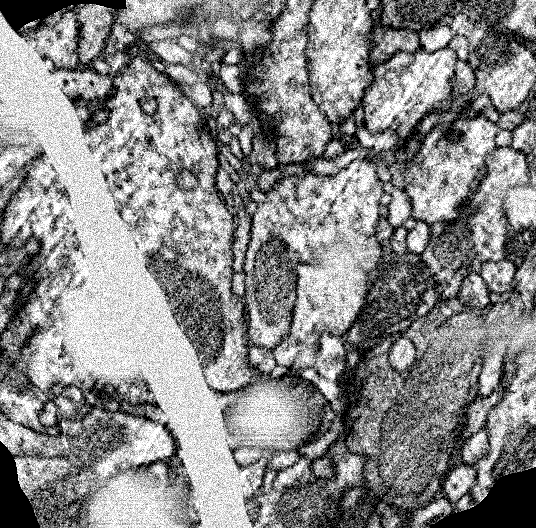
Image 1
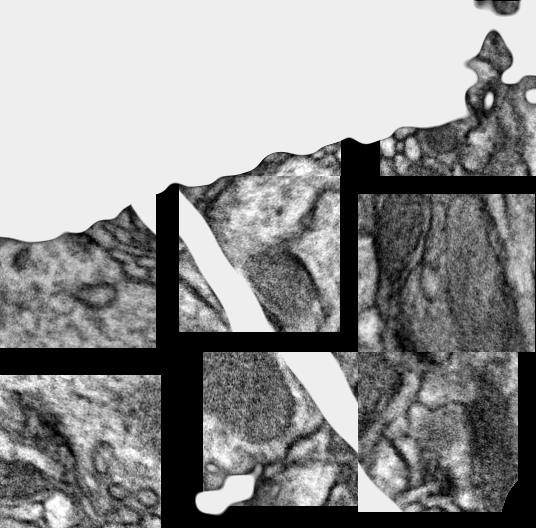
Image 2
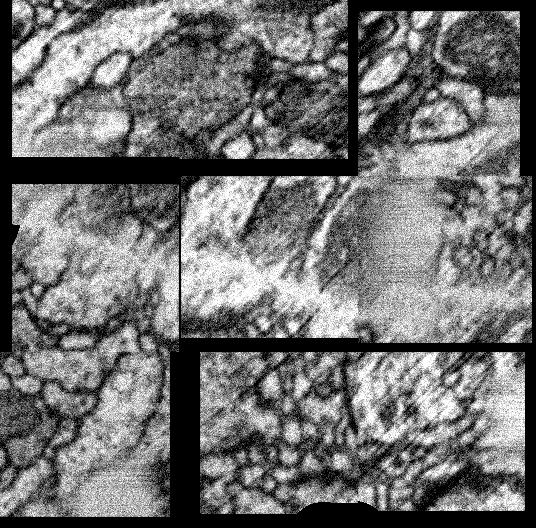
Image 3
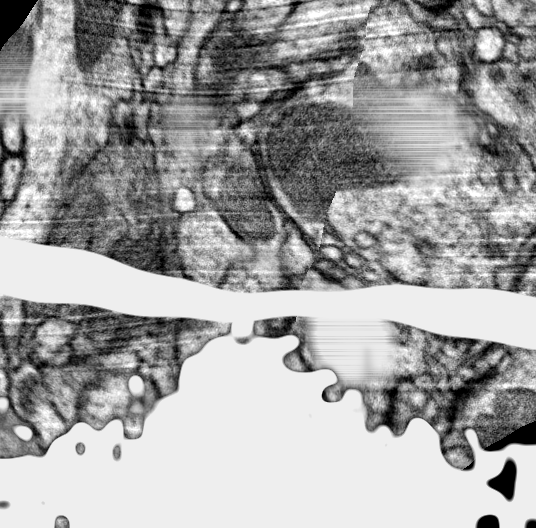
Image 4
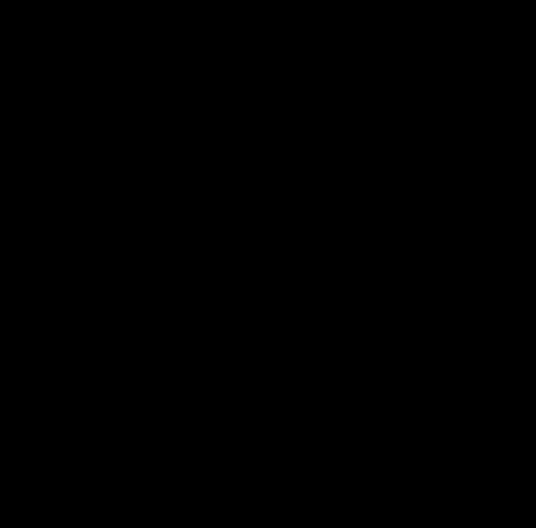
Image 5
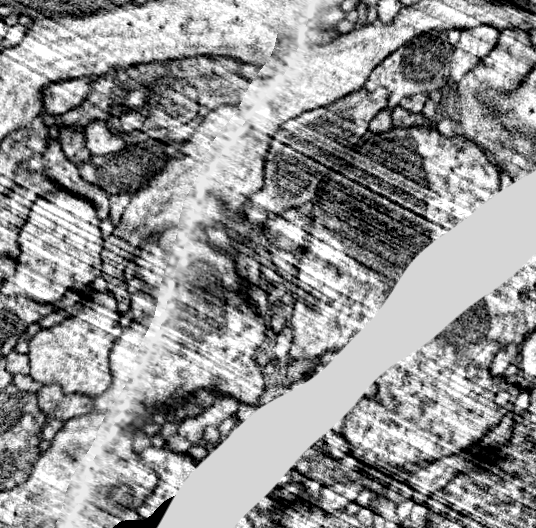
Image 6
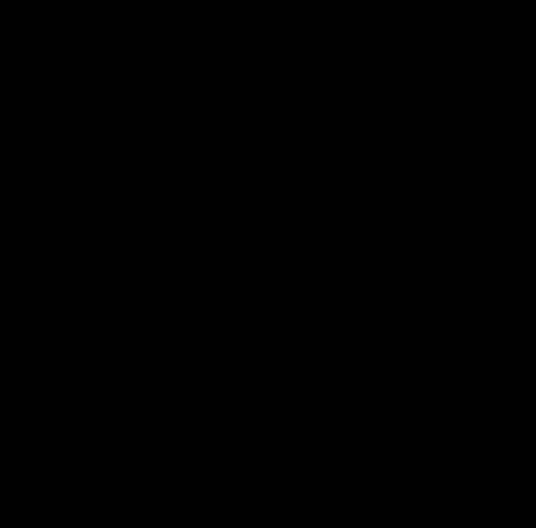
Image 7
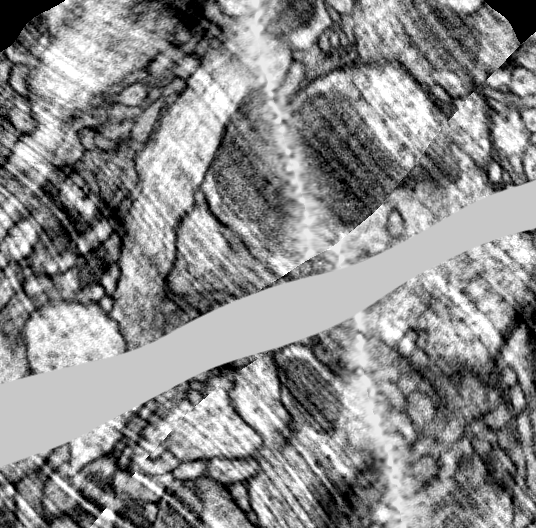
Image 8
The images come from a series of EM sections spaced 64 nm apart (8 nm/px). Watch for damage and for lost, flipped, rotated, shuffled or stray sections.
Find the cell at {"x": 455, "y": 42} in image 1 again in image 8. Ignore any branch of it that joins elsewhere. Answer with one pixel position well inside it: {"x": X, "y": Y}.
{"x": 165, "y": 463}

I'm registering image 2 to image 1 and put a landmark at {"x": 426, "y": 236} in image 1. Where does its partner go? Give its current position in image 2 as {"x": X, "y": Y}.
{"x": 415, "y": 146}

